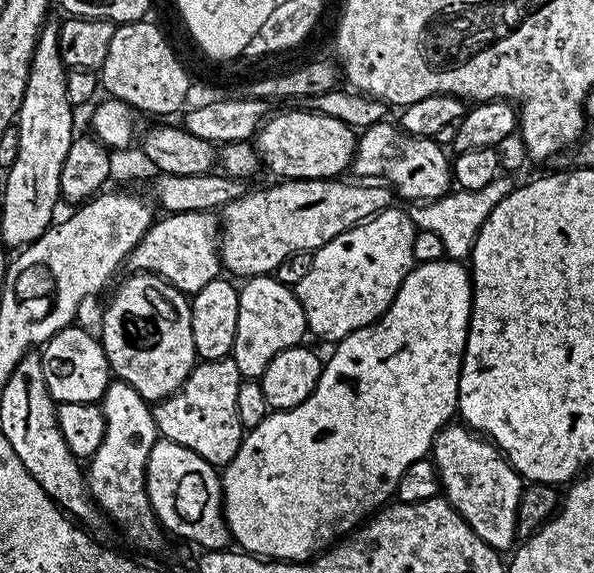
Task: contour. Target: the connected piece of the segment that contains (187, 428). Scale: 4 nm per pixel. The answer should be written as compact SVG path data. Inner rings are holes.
M233 356L215 361L199 360L177 393L153 406L159 434L167 441L180 443L180 447L188 447L188 451L196 451L196 455L211 465L225 467L242 446L244 430L236 411L236 394L243 380Z

